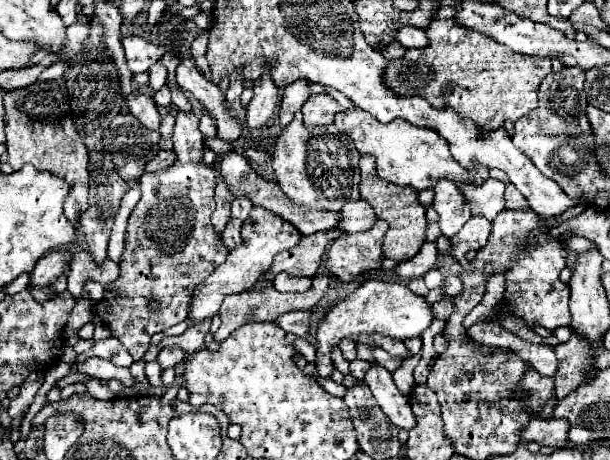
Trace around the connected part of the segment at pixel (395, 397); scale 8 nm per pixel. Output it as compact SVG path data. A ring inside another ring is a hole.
M373 364L365 374L365 384L371 388L377 404L387 414L387 418L399 428L413 428L415 416L411 412L409 398L403 396L391 380L391 372L379 364Z

